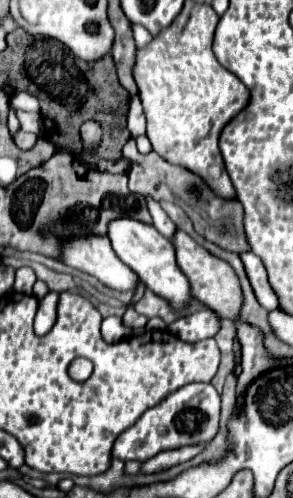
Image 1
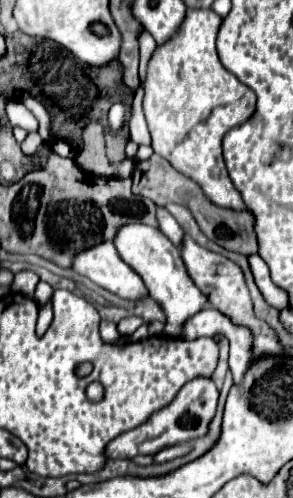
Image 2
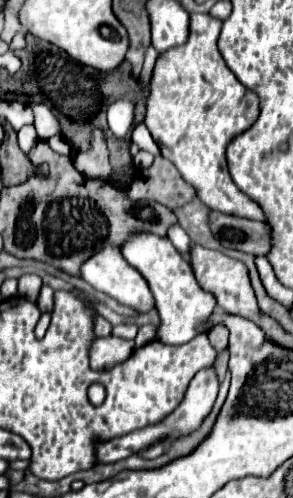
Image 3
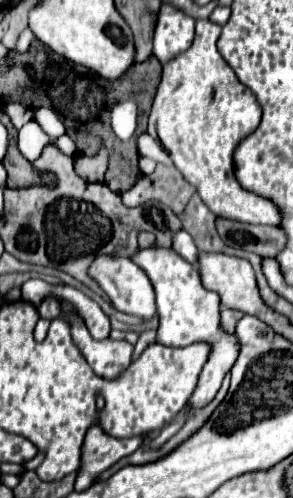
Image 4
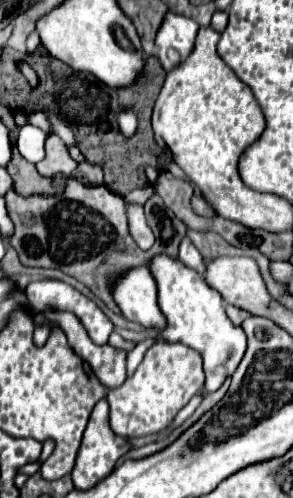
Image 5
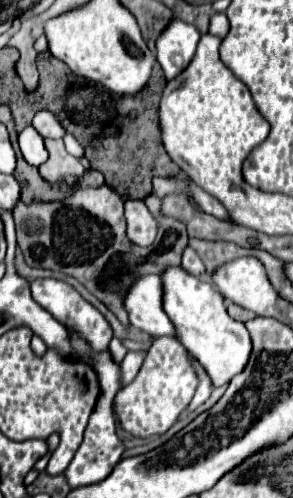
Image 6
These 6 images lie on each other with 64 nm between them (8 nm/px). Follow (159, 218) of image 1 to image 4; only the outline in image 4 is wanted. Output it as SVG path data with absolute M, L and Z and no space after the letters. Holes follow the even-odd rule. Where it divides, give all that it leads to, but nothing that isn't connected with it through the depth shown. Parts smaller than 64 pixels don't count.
M178 232L176 236L174 236L174 252L178 252L186 262L190 262L190 264L198 264L198 248L194 246L194 240L192 240L192 236L188 234L188 232Z

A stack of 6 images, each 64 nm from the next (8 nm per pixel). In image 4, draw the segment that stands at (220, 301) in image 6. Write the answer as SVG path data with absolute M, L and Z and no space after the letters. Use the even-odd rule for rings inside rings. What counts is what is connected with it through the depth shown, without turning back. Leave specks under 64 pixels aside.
M150 246L146 250L138 250L136 256L132 256L132 262L136 262L148 278L152 280L154 292L156 292L156 306L158 306L158 342L164 346L190 346L196 342L204 342L210 346L210 356L202 368L196 392L190 398L190 406L200 408L206 406L216 392L222 386L224 376L232 370L234 362L240 354L240 340L236 334L228 334L220 326L220 296L216 292L210 292L202 286L200 272L196 266L188 264L180 256L176 256L174 250L164 250Z

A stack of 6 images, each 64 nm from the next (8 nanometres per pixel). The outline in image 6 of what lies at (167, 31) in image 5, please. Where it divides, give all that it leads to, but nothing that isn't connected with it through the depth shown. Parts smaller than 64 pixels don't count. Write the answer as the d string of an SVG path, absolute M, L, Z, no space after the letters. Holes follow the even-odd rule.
M182 20L172 22L172 26L162 32L160 40L156 42L156 58L164 70L166 80L178 78L186 66L192 62L196 54L196 46L200 40L200 32L192 28L192 24L184 24Z

